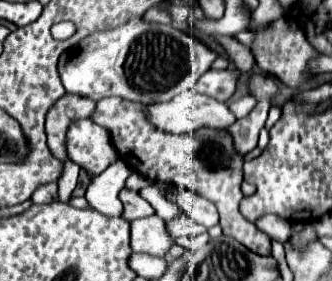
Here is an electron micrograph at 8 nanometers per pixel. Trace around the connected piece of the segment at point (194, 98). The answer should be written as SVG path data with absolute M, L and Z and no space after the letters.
M181 93L175 99L167 101L167 103L155 103L155 105L147 105L145 107L145 119L159 131L163 133L191 133L191 131L199 131L199 127L217 127L217 129L227 129L233 121L235 115L229 111L229 107L225 103L219 103L207 95L201 93Z

